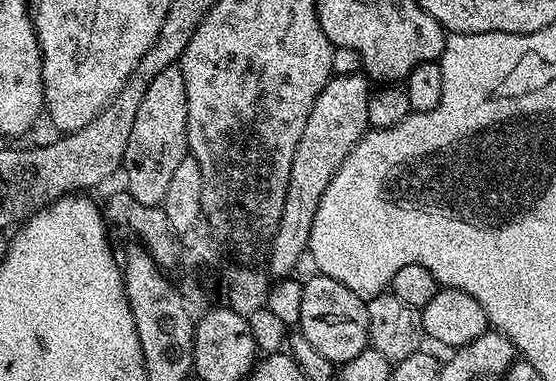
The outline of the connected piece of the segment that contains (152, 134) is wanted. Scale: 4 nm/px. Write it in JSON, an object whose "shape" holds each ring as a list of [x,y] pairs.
{"shape":[[[174,65],[163,69],[163,73],[147,85],[147,93],[143,93],[143,102],[139,104],[123,164],[124,186],[129,195],[145,207],[164,204],[167,184],[175,174],[179,161],[187,157],[188,150],[187,85],[183,85],[180,66]]]}

